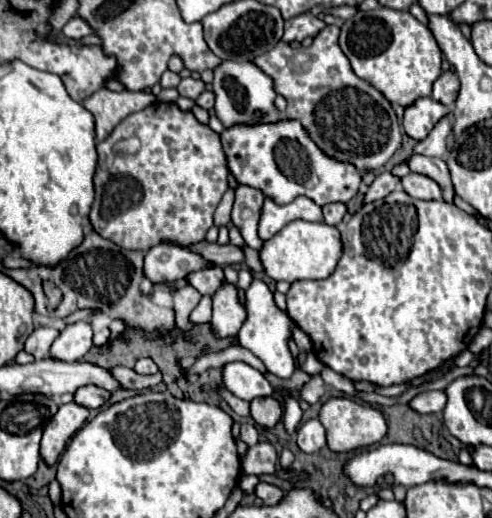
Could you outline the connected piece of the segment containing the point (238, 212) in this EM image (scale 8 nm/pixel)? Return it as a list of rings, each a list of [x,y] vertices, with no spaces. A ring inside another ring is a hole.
[[[237,187],[231,219],[239,227],[245,243],[249,247],[253,247],[255,251],[259,251],[259,247],[263,243],[257,235],[261,209],[263,209],[263,193],[261,191],[255,191],[251,187]]]

